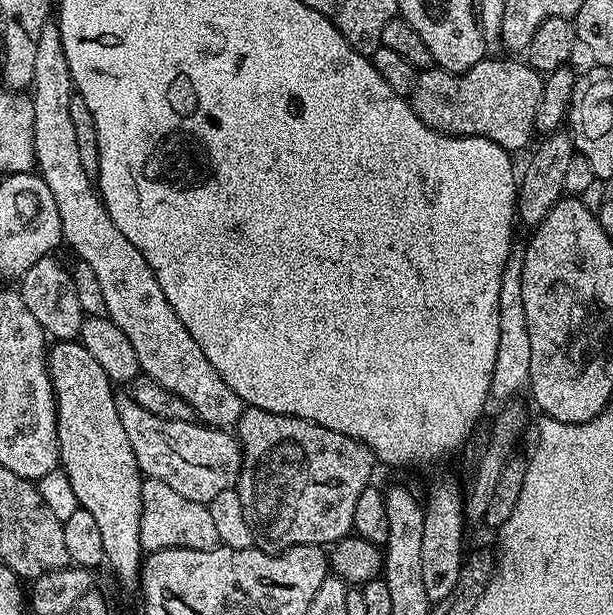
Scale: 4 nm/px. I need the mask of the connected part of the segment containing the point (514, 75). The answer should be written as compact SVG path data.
M484 58L480 62L476 62L476 66L472 66L466 72L446 72L444 69L437 66L431 66L425 70L419 71L414 78L414 88L410 91L408 97L410 108L420 118L420 122L427 124L432 130L444 132L447 136L479 136L480 138L488 138L492 142L496 142L496 146L500 146L506 152L517 154L530 139L536 136L534 123L536 122L536 110L540 106L540 94L542 93L542 82L544 79L543 73L538 72L530 67L529 63L523 62L518 58L510 58L514 60L490 60Z

